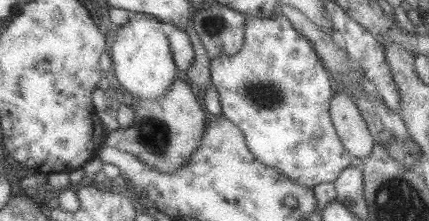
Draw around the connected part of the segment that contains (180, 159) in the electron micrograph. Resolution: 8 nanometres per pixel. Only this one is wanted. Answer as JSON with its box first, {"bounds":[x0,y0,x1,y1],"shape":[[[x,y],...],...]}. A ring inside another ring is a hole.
{"bounds":[105,72,208,173],"shape":[[[180,72],[172,89],[160,100],[138,100],[133,103],[136,109],[136,121],[132,128],[117,129],[108,132],[105,146],[120,148],[138,158],[141,162],[163,173],[177,173],[189,165],[193,153],[201,148],[205,129],[208,128],[208,110],[203,108],[201,100],[195,96],[193,86]]]}

